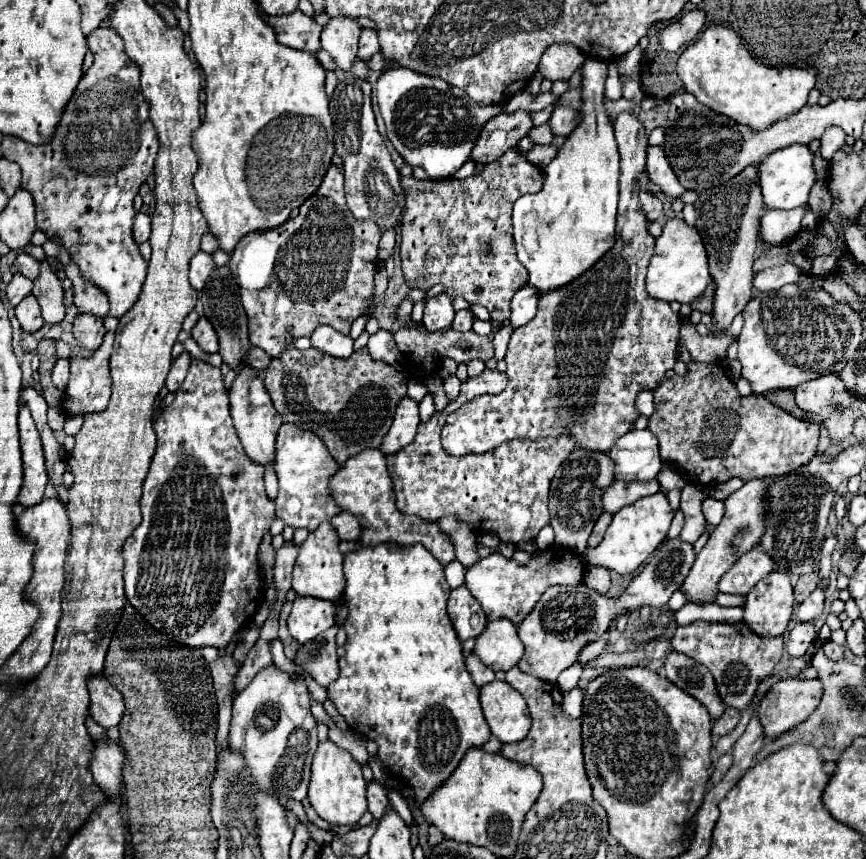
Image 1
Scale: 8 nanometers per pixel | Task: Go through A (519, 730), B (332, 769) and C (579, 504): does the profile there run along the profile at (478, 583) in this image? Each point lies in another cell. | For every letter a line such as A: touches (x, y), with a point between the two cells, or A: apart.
A: apart
B: apart
C: touches (567, 549)

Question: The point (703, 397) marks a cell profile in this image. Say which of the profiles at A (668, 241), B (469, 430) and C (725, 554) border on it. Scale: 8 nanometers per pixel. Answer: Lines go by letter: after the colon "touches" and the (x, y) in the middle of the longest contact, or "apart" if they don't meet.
A: apart
B: touches (658, 383)
C: touches (756, 478)

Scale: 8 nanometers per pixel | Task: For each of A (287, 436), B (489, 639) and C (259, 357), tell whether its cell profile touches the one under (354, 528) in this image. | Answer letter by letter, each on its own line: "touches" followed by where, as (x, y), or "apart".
A: touches (335, 514)
B: apart
C: apart

